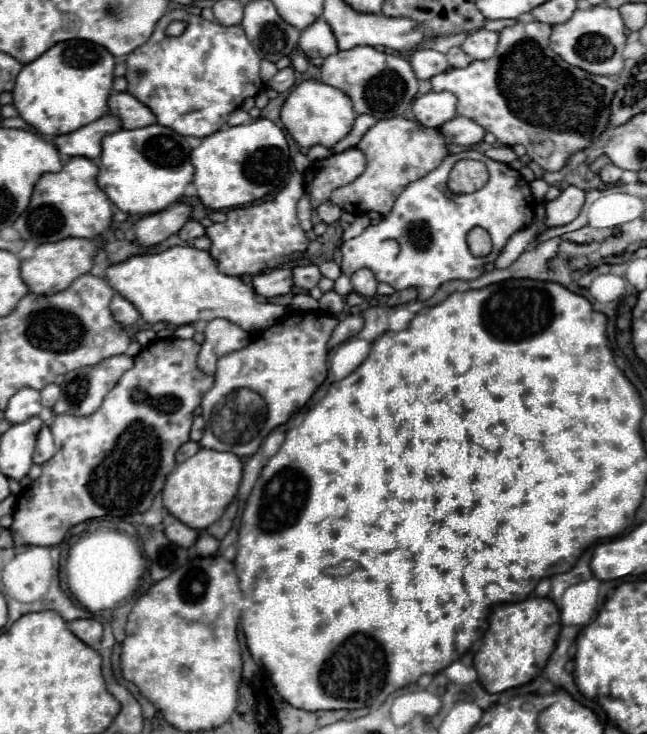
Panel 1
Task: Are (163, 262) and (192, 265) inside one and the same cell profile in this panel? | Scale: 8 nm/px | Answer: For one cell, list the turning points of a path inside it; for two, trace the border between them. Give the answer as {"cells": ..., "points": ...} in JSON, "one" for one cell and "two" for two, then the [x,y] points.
{"cells":"one","points":[[176,266]]}

